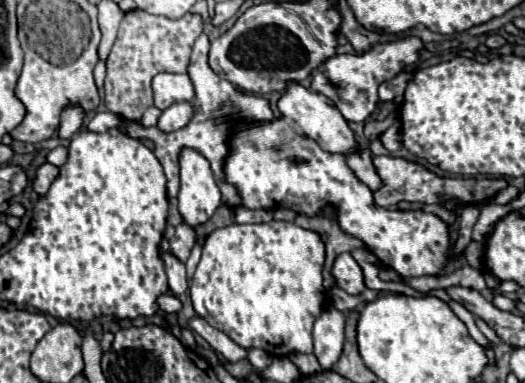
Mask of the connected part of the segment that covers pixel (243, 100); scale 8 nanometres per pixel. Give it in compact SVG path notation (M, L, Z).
M201 33L197 37L195 45L193 45L191 63L189 63L189 71L187 71L189 77L191 77L191 81L193 81L193 85L195 85L195 99L197 99L197 101L193 101L193 105L195 105L195 117L187 123L187 127L183 127L179 131L173 131L173 133L163 133L157 127L145 129L137 121L121 121L119 131L123 131L129 137L135 137L135 139L149 139L149 141L155 143L155 155L159 159L159 163L163 165L169 197L177 197L179 192L179 161L177 161L177 155L179 155L179 151L183 147L191 147L191 149L197 149L199 153L203 153L209 159L211 169L213 169L215 179L217 179L217 185L221 187L221 195L223 195L225 205L239 207L241 199L239 199L235 187L229 185L229 183L225 183L225 179L223 179L223 159L227 157L227 151L229 151L225 141L229 137L229 131L231 131L235 119L271 121L275 117L273 117L273 111L271 111L267 99L255 97L255 95L243 95L229 81L217 77L217 73L213 73L213 69L207 65L207 53L209 53L209 39L207 39L205 33Z

